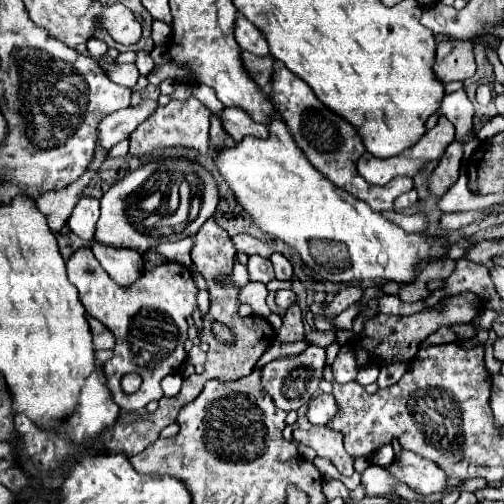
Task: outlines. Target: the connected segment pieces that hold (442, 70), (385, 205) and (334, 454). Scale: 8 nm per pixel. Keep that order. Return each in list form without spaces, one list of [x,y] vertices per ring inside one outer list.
[[[449,39],[437,43],[437,61],[435,73],[439,81],[465,81],[475,73],[475,59],[473,59],[475,43],[471,39]]]
[[[281,67],[275,73],[275,81],[271,81],[271,93],[269,95],[271,95],[275,109],[285,119],[295,143],[307,155],[311,165],[317,171],[321,171],[331,183],[339,185],[341,189],[347,189],[349,193],[353,193],[361,201],[367,201],[371,205],[371,209],[375,209],[375,211],[395,211],[395,213],[405,213],[405,215],[414,215],[419,212],[417,210],[419,207],[415,207],[415,209],[395,209],[395,199],[401,193],[411,191],[411,187],[413,187],[411,177],[395,177],[383,187],[371,185],[371,183],[363,181],[363,177],[359,177],[353,163],[365,153],[365,147],[363,147],[359,135],[355,133],[355,127],[351,127],[351,123],[347,123],[347,121],[341,121],[341,117],[331,113],[319,99],[315,99],[311,89],[305,85],[305,81],[295,77],[295,73],[291,73],[287,67]]]
[[[299,417],[293,423],[293,437],[295,437],[295,441],[299,441],[303,445],[313,447],[319,457],[329,459],[339,469],[341,475],[347,475],[347,477],[353,475],[353,471],[355,471],[353,457],[347,455],[341,433],[335,433],[329,427],[311,425],[305,417]]]

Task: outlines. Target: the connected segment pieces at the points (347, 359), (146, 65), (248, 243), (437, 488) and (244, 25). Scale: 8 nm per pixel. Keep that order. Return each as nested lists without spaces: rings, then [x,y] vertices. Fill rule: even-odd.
[[[343,345],[339,355],[335,357],[335,361],[331,363],[331,371],[333,371],[333,379],[337,383],[349,383],[357,377],[357,367],[355,367],[355,355],[351,353],[349,345]]]
[[[137,51],[137,59],[135,59],[135,65],[137,65],[137,69],[139,69],[139,73],[141,75],[147,75],[153,67],[155,67],[155,63],[153,63],[153,59],[151,59],[151,55],[149,55],[149,51]]]
[[[233,235],[231,237],[235,253],[245,253],[245,255],[261,255],[261,257],[271,257],[271,247],[251,235]]]
[[[403,451],[401,459],[393,461],[393,465],[387,471],[393,477],[405,481],[413,491],[417,491],[421,495],[441,493],[447,489],[445,471],[439,465],[435,465],[435,461],[423,459],[409,451]]]
[[[237,15],[235,23],[235,41],[243,51],[255,53],[255,55],[269,55],[269,45],[265,41],[265,35],[261,29],[257,29],[249,19],[243,15]]]

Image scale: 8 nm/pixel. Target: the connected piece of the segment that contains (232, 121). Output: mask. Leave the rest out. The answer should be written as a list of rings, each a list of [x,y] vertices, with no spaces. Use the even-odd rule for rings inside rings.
[[[225,107],[221,111],[221,123],[223,129],[239,143],[243,141],[245,135],[255,135],[255,137],[267,137],[267,127],[263,123],[255,123],[247,113],[239,107]]]

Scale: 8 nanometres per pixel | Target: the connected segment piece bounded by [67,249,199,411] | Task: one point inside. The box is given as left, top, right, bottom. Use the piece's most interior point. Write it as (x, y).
(149, 322)

